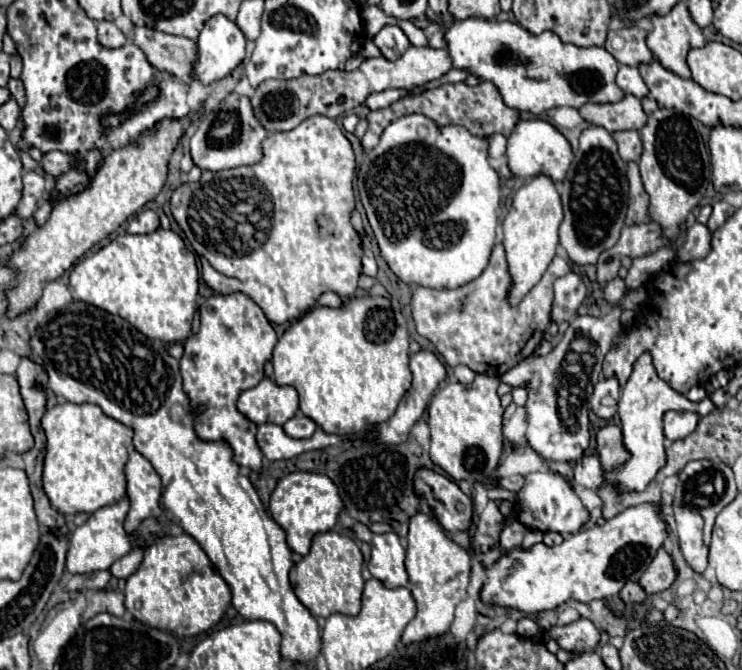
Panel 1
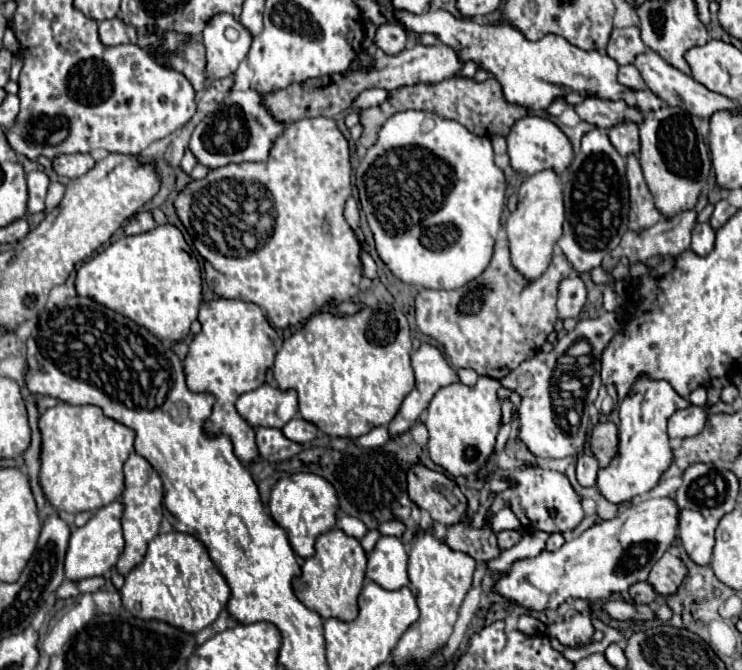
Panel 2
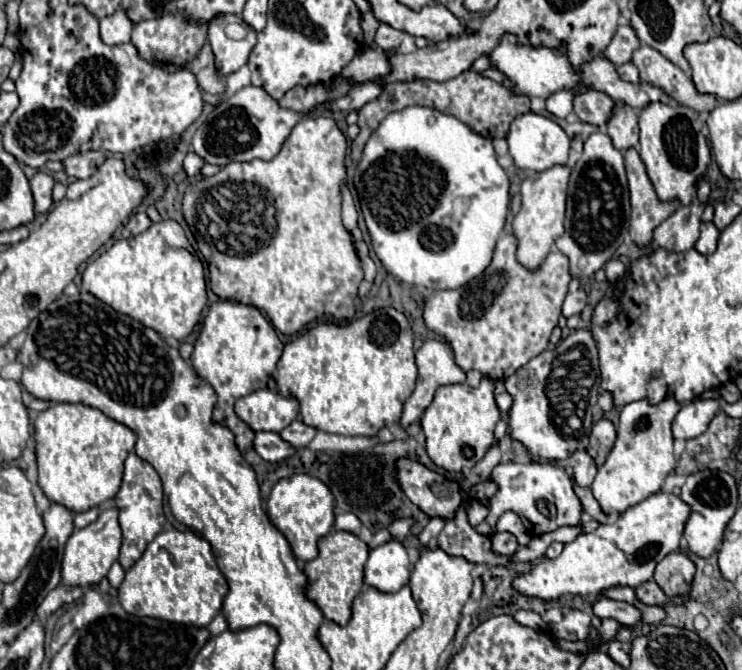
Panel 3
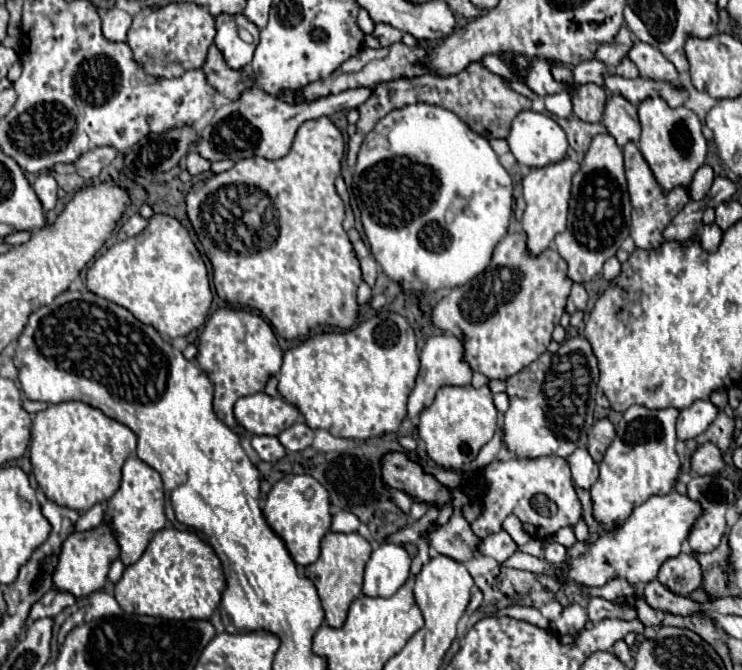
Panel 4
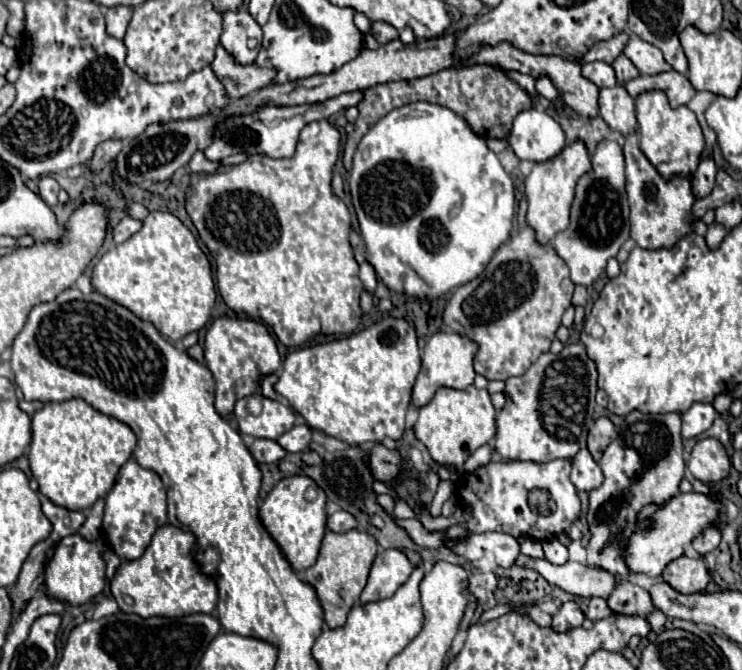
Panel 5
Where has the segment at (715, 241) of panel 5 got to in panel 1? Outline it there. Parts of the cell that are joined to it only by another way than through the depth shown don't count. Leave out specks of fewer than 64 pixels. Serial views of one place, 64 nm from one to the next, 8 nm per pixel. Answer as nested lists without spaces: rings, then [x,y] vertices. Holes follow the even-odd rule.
[[[694,222],[686,232],[684,246],[676,254],[678,260],[696,260],[708,256],[710,250],[712,250],[712,232],[708,230],[706,224]]]

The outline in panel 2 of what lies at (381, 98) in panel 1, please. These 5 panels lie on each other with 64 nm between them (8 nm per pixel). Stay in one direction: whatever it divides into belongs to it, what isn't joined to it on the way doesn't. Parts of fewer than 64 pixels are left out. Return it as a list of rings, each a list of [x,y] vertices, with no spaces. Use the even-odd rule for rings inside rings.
[[[368,88],[364,92],[360,92],[354,102],[352,102],[352,108],[370,108],[370,106],[376,106],[376,104],[382,104],[384,100],[388,98],[388,92],[382,90],[382,88]]]

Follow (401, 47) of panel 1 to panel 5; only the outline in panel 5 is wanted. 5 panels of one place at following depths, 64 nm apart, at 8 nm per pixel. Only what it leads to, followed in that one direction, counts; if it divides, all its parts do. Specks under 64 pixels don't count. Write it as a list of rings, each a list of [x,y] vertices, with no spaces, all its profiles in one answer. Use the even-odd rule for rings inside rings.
[[[372,22],[370,34],[376,38],[378,44],[386,44],[386,42],[398,38],[398,30],[392,28],[390,24],[384,24],[384,22]]]

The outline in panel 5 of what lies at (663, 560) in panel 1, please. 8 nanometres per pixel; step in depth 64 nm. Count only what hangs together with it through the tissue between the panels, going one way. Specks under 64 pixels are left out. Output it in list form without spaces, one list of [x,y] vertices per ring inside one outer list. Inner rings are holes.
[[[680,556],[672,560],[664,570],[664,580],[682,594],[694,594],[706,590],[712,574],[702,558],[688,558]]]

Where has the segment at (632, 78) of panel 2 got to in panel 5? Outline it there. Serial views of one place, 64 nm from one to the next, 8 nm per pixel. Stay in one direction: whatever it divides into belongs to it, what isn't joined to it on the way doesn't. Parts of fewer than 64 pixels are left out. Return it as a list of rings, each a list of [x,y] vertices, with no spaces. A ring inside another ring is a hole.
[[[620,54],[614,62],[612,62],[612,68],[614,68],[614,72],[616,72],[616,78],[618,78],[618,82],[628,82],[628,80],[632,80],[632,78],[636,78],[640,72],[636,70],[636,66],[624,56],[624,54]]]

